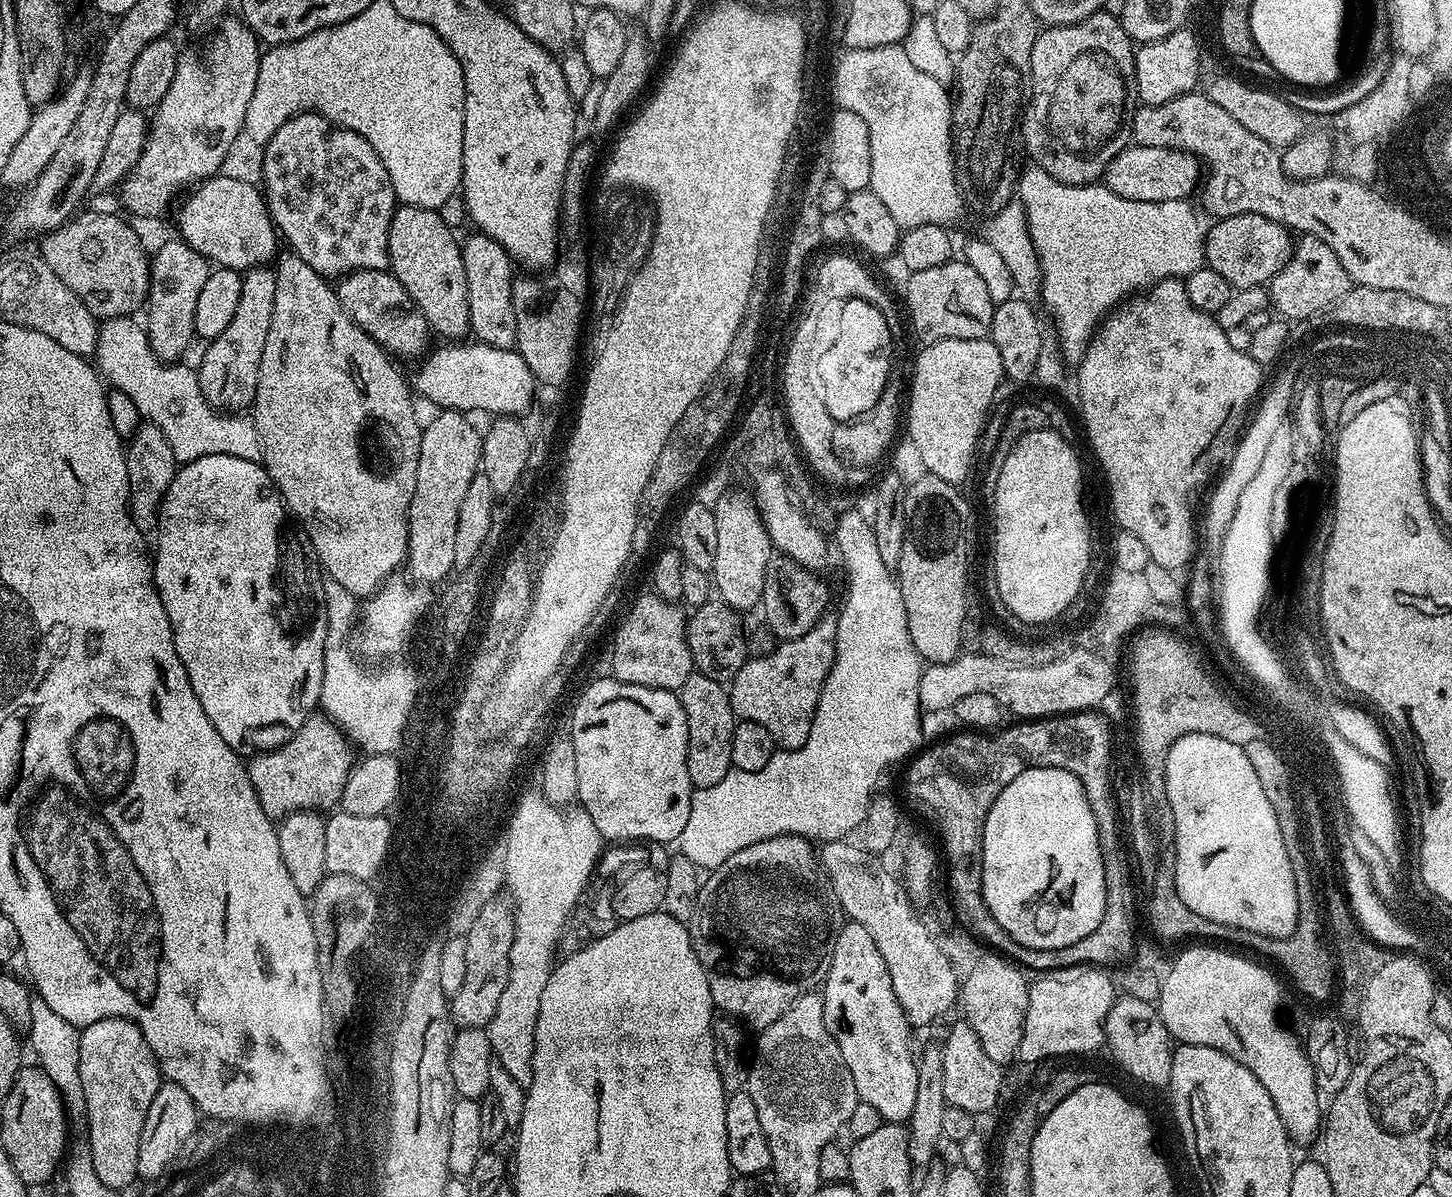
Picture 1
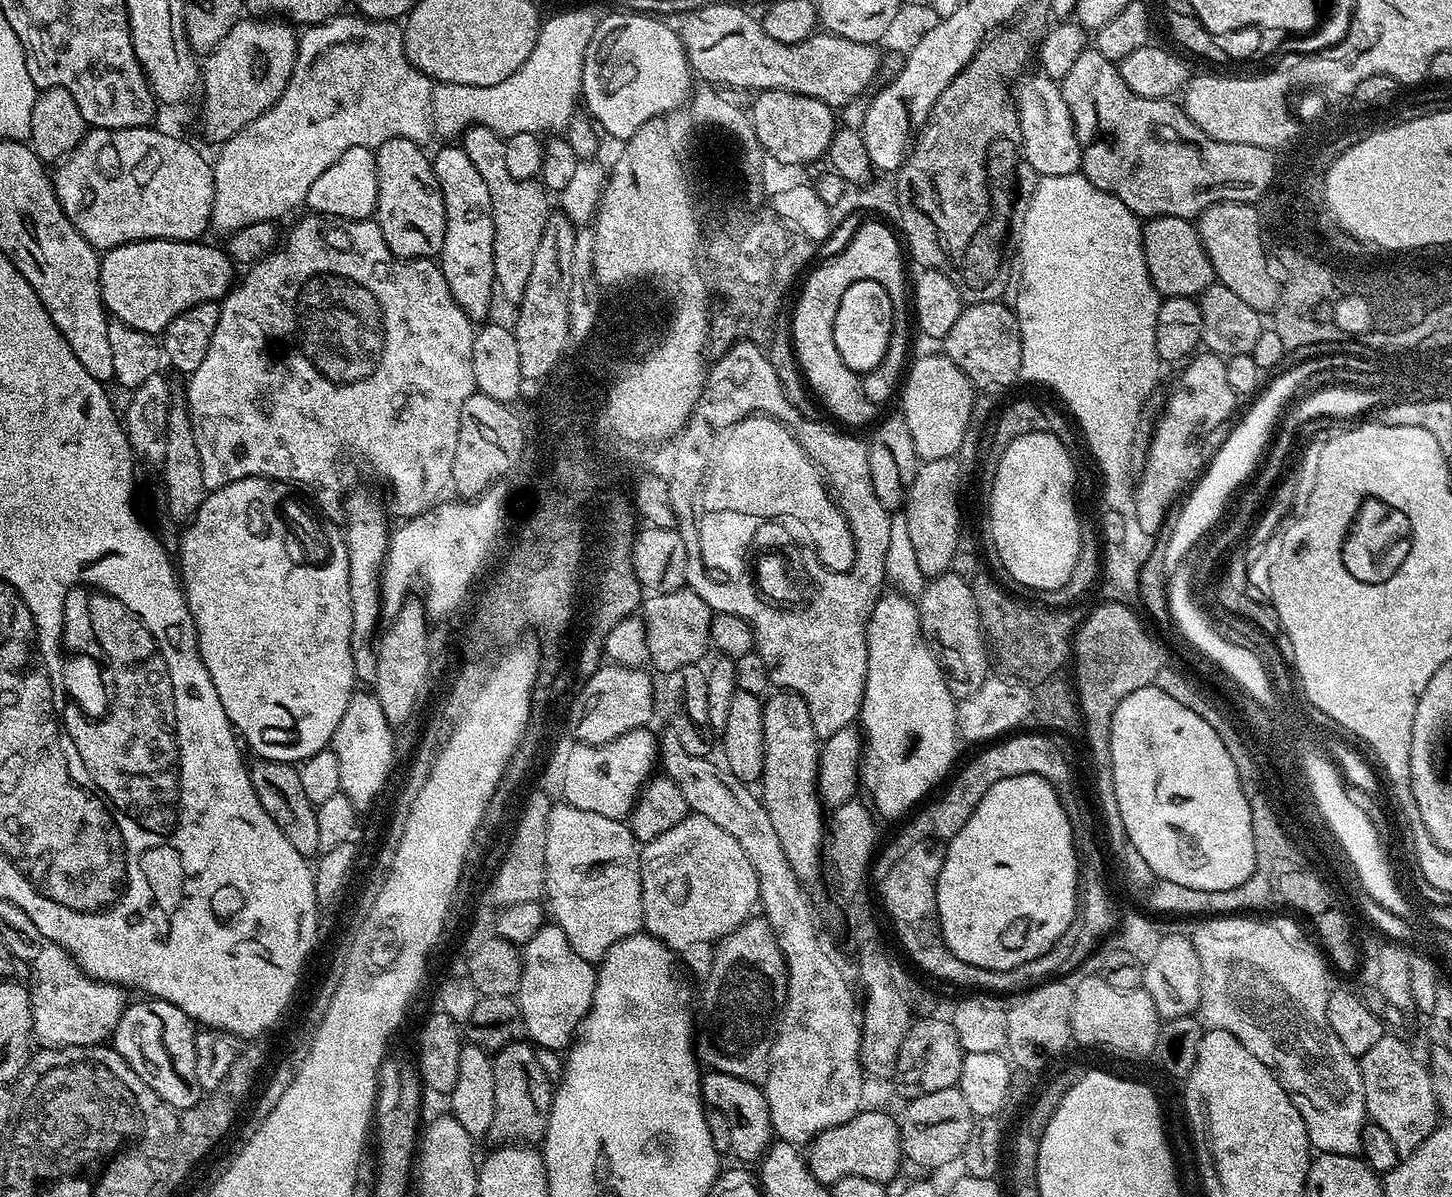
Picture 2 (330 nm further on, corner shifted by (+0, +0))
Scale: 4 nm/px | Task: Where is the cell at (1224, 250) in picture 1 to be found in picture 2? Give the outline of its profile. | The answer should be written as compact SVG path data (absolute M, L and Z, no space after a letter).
M1153 216L1143 225L1146 270L1161 297L1199 297L1214 283L1210 258L1202 246L1192 220L1173 216Z

